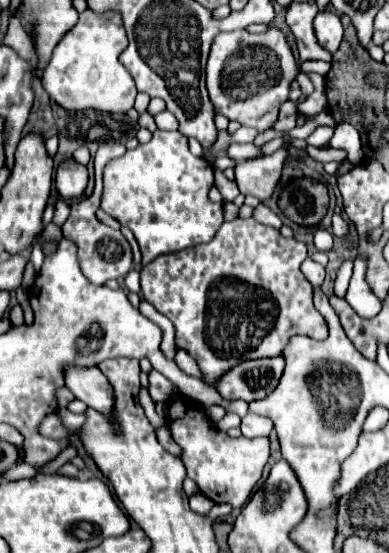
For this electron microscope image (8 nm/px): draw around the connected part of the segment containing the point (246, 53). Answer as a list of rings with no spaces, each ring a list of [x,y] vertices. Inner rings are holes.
[[[268,26],[264,34],[250,34],[248,30],[236,30],[218,34],[210,48],[210,58],[206,64],[206,86],[210,92],[210,100],[214,110],[228,120],[236,120],[242,126],[250,126],[258,132],[270,130],[272,124],[278,120],[280,104],[288,100],[290,84],[300,74],[300,60],[296,60],[292,46],[286,40],[286,34],[276,28]],[[224,70],[254,70],[254,96],[246,100],[236,100],[222,88],[222,72]]]

